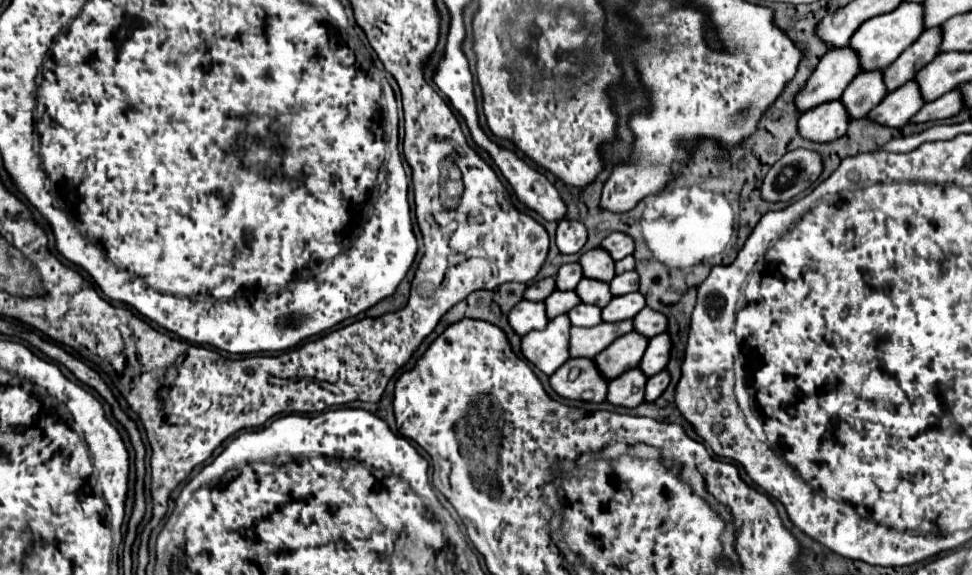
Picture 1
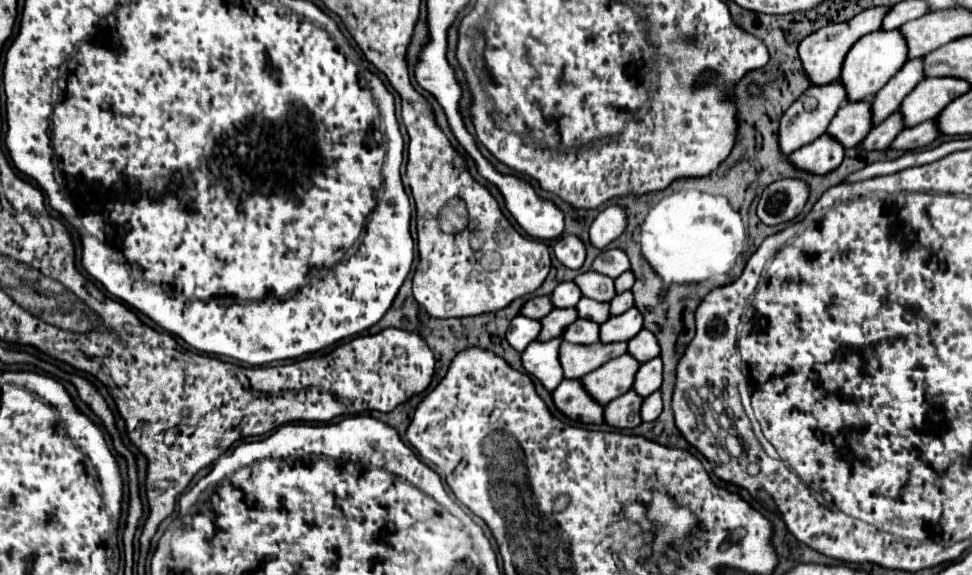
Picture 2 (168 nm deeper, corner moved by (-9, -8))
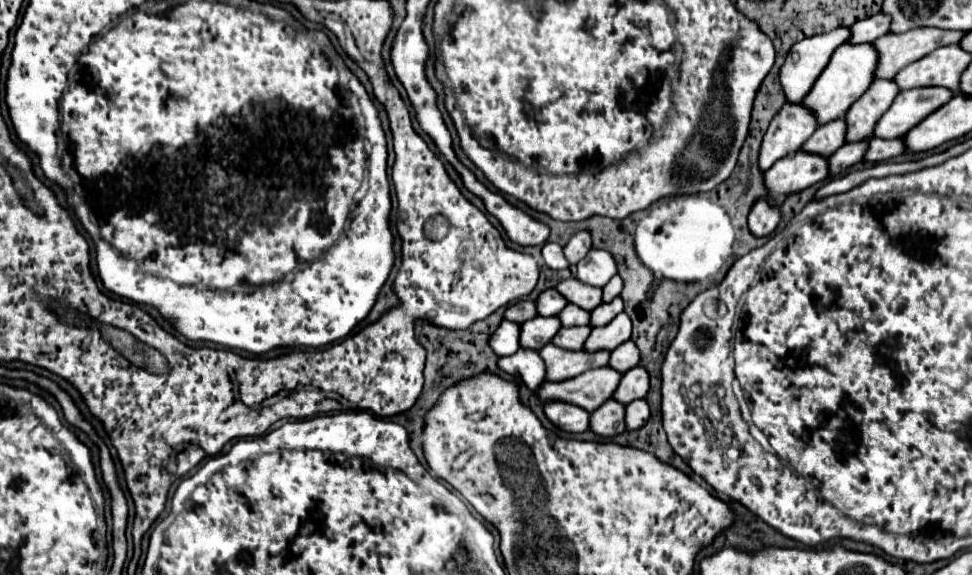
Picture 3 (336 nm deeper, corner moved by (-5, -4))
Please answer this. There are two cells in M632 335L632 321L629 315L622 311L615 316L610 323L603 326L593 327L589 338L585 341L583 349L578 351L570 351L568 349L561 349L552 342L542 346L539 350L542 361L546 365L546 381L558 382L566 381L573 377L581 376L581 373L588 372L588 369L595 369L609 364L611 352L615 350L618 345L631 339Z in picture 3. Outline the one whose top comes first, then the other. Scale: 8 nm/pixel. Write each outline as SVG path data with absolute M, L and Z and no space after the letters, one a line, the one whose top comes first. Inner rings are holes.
M622 311L610 323L593 327L583 349L590 352L609 350L612 352L618 345L631 339L632 321L629 315Z
M549 342L542 346L539 355L542 361L545 361L546 381L558 382L581 376L581 373L588 372L588 369L608 365L611 352L609 350L590 352L585 349L570 351Z

